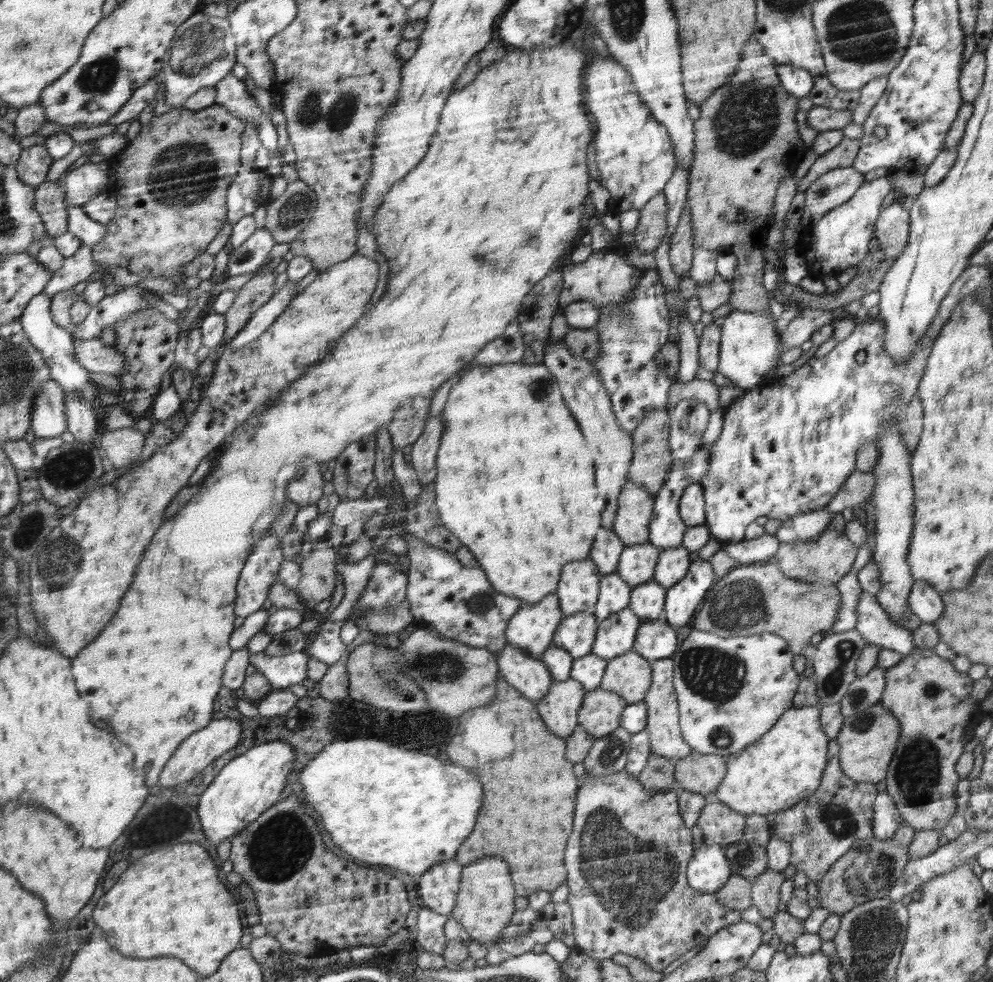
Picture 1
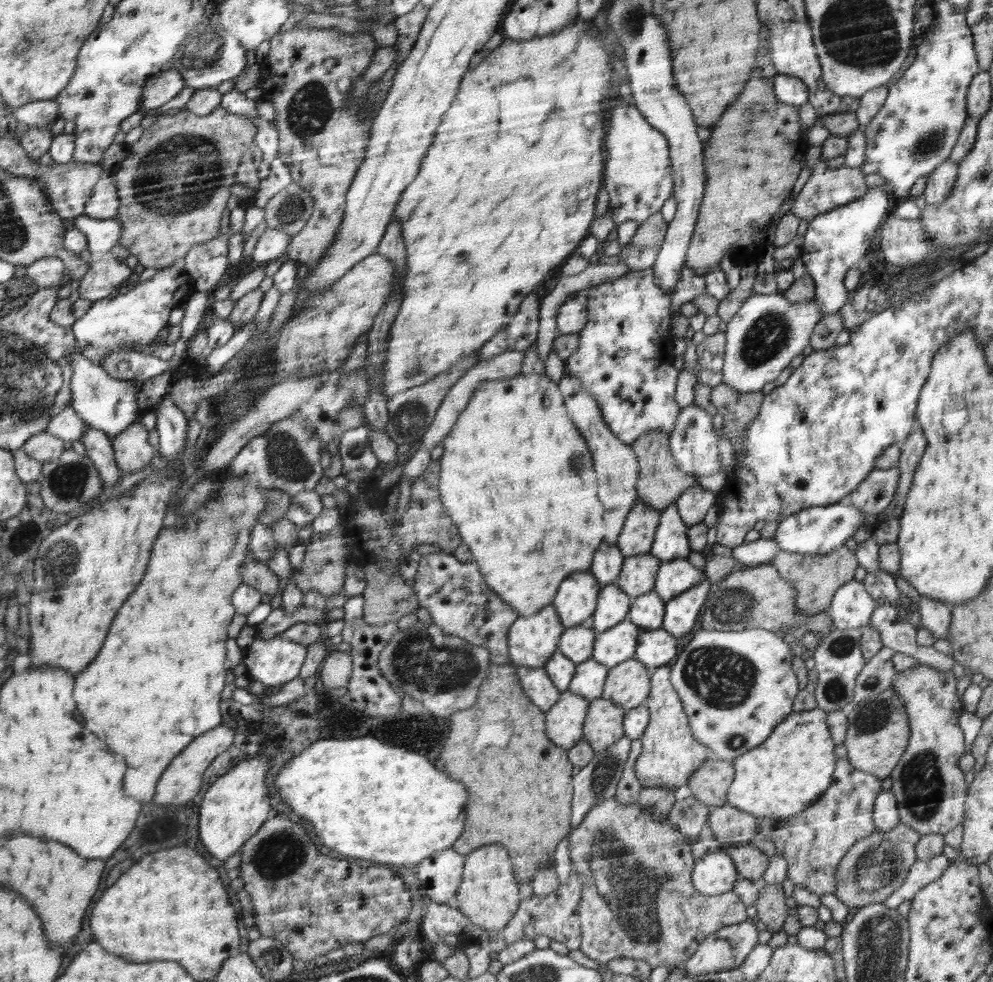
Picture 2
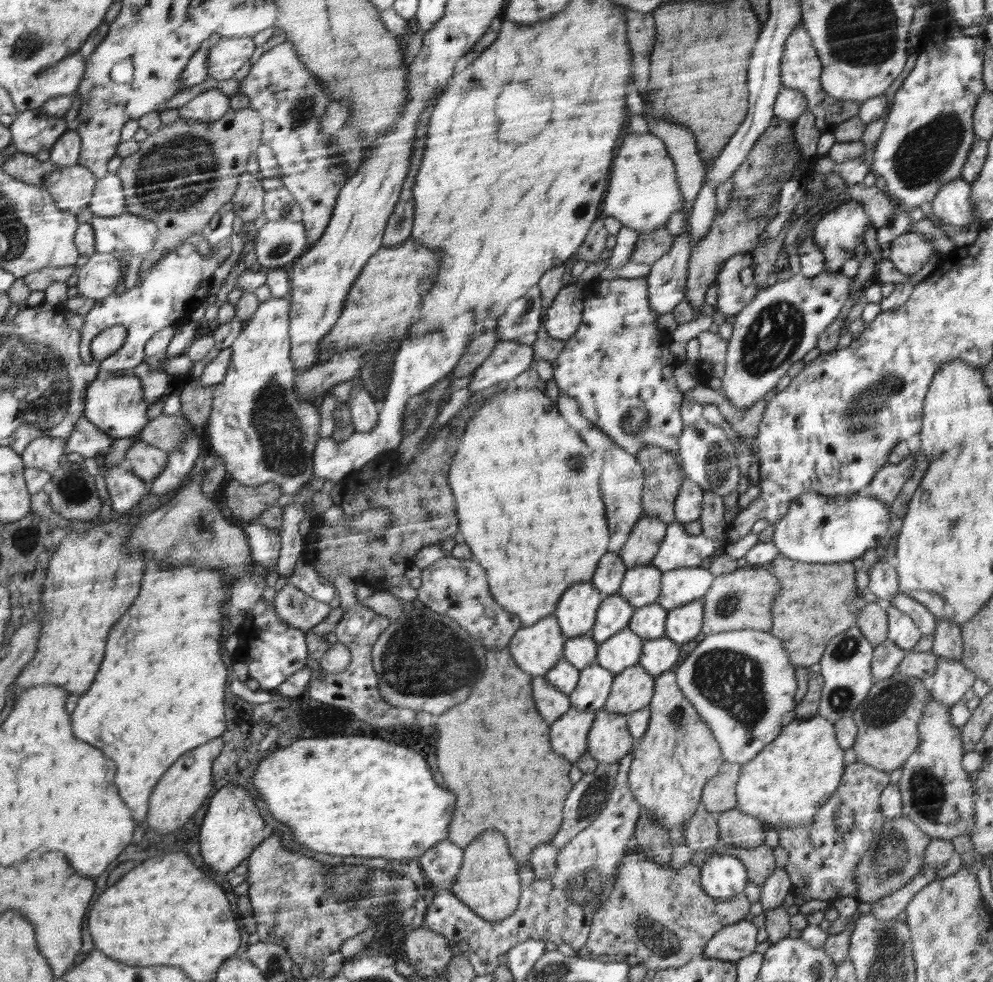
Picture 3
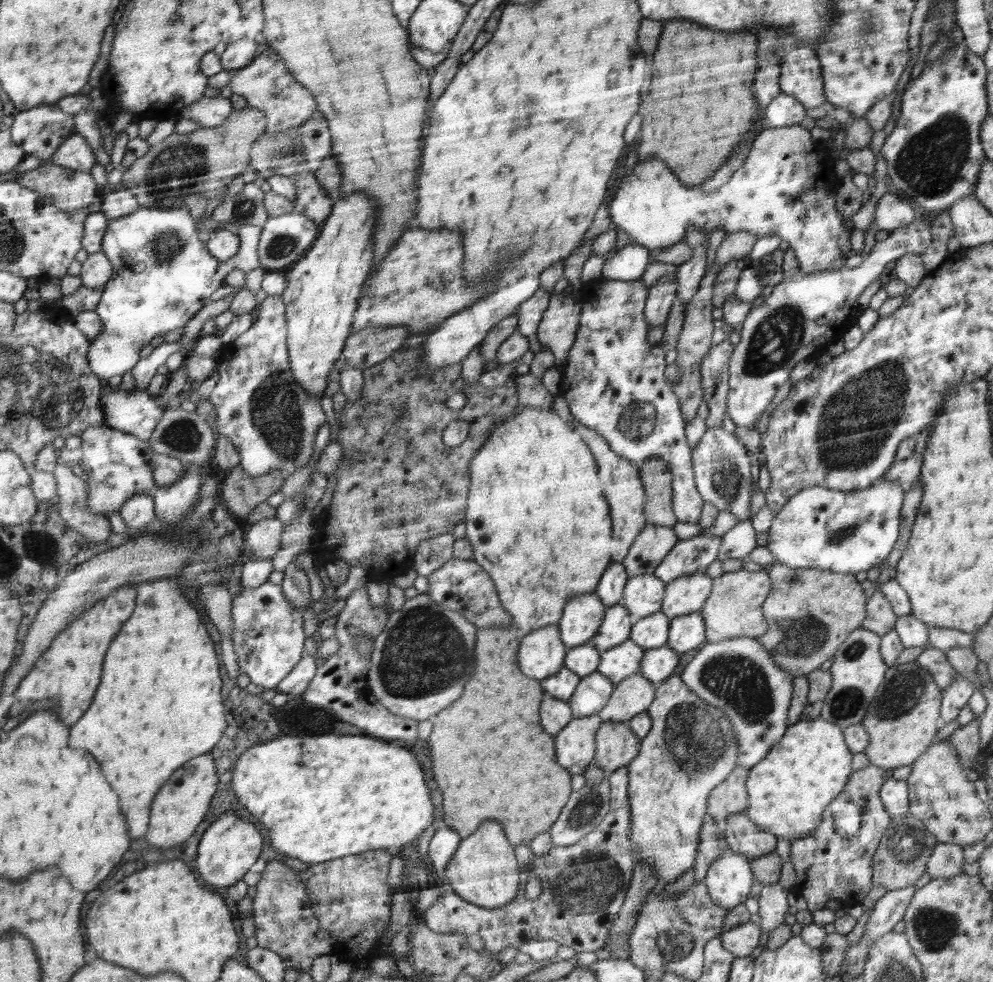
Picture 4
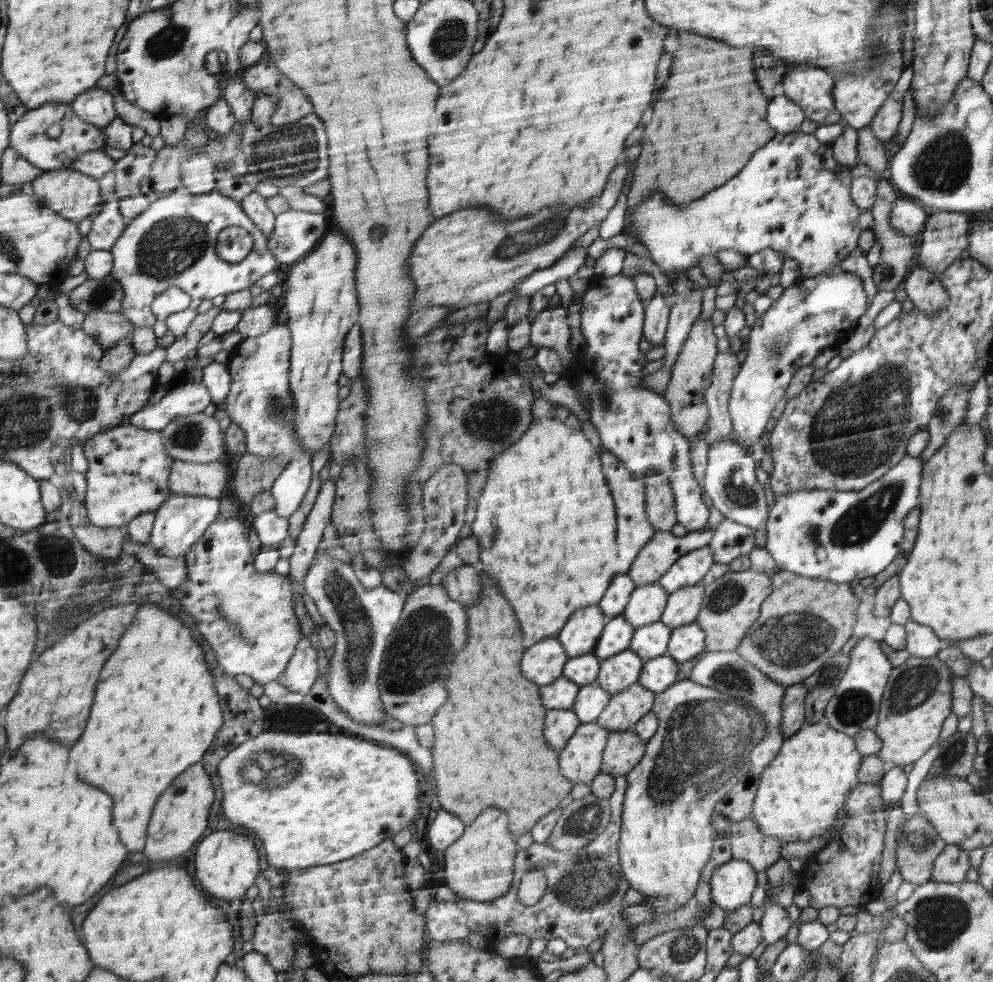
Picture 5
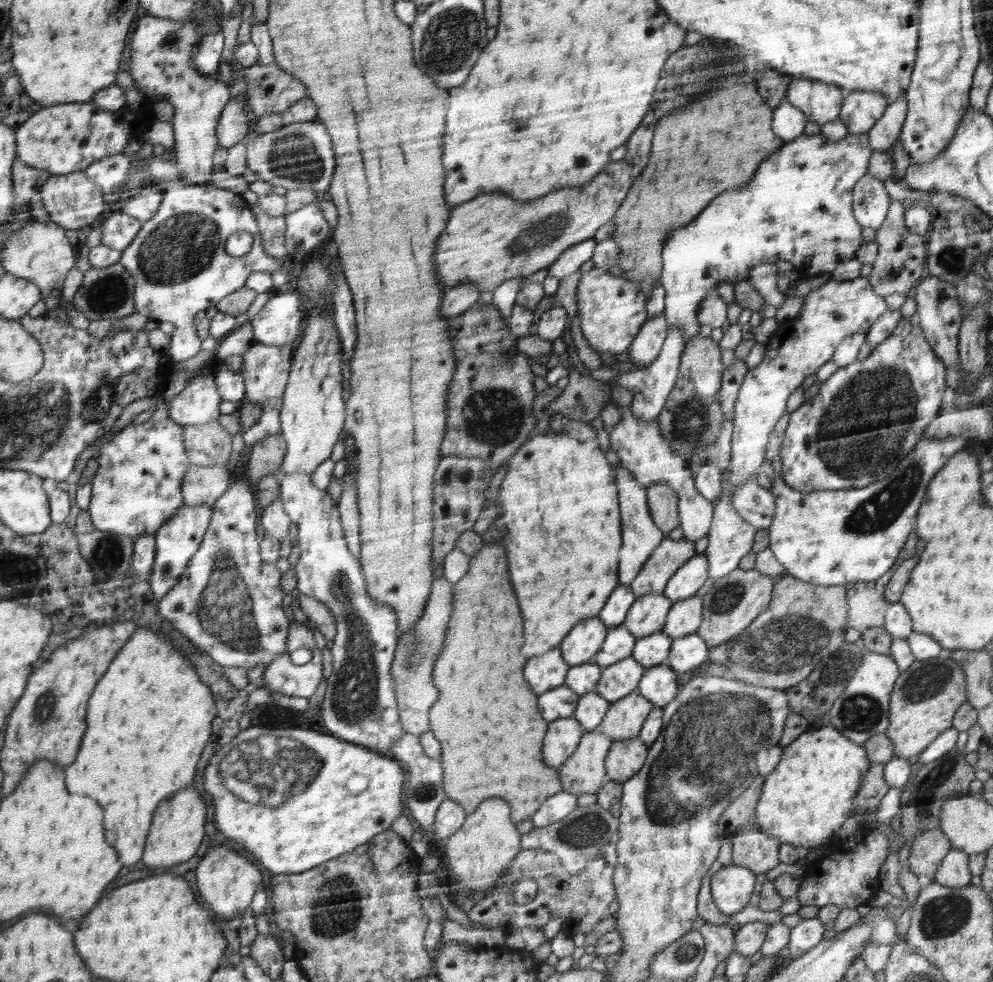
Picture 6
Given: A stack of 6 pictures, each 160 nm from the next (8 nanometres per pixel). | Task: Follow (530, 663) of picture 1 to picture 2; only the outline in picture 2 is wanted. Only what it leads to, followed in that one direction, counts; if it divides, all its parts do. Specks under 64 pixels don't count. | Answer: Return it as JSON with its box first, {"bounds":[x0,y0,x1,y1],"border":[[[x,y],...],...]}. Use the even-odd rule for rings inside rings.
{"bounds":[514,665,562,712],"border":[[[514,665],[522,680],[523,690],[537,707],[544,712],[558,704],[562,692],[551,681],[550,675],[543,668]]]}

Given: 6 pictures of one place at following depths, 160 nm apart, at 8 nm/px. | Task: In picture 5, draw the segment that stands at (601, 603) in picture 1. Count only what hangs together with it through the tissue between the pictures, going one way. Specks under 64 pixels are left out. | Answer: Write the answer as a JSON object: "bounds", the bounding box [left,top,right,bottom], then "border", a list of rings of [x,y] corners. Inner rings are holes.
{"bounds":[593,615,635,660],"border":[[[623,615],[610,617],[604,625],[604,630],[597,640],[593,653],[606,660],[613,654],[624,652],[631,646],[631,638],[634,636],[635,629]]]}

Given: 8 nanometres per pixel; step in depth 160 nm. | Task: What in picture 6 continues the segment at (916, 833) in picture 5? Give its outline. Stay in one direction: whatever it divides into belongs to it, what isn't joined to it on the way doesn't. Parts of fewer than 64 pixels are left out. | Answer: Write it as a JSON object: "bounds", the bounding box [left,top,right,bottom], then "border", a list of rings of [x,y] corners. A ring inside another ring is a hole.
{"bounds":[908,828,954,880],"border":[[[940,828],[925,831],[910,845],[908,866],[919,878],[927,876],[929,880],[935,880],[935,872],[954,848]]]}

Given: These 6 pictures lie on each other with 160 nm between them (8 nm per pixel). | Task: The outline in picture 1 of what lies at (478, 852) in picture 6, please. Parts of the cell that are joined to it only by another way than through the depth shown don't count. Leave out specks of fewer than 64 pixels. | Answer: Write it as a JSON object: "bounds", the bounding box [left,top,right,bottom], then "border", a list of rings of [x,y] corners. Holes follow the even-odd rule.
{"bounds":[451,858,514,947],"border":[[[484,858],[480,862],[473,862],[463,867],[461,881],[457,894],[457,901],[451,916],[464,929],[466,940],[474,940],[487,947],[495,944],[503,932],[510,925],[510,916],[514,912],[514,887],[508,864],[500,858]]]}

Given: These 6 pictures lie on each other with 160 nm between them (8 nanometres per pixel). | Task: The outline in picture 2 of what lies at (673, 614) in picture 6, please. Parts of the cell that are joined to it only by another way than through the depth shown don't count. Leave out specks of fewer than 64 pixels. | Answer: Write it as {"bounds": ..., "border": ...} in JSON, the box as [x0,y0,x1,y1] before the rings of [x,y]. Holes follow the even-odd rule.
{"bounds":[654,557,702,602],"border":[[[678,557],[672,561],[662,562],[654,591],[664,599],[664,602],[668,602],[696,586],[702,579],[702,572],[696,566]]]}

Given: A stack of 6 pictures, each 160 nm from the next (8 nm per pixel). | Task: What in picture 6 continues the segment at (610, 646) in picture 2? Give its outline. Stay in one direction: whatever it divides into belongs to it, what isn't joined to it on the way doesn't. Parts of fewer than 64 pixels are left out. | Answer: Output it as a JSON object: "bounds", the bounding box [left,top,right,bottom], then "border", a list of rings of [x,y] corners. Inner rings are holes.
{"bounds":[594,656,645,702],"border":[[[631,656],[615,662],[614,665],[608,665],[604,667],[603,678],[594,691],[610,702],[619,701],[636,692],[645,669],[644,665]]]}

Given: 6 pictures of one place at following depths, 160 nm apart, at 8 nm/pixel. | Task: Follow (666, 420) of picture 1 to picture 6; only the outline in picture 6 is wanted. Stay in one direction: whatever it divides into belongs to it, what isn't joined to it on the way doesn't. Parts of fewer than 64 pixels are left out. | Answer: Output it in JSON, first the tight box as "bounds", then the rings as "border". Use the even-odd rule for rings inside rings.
{"bounds":[647,482,679,535],"border":[[[659,482],[647,486],[647,502],[650,504],[655,525],[665,535],[679,528],[679,497],[671,486]]]}

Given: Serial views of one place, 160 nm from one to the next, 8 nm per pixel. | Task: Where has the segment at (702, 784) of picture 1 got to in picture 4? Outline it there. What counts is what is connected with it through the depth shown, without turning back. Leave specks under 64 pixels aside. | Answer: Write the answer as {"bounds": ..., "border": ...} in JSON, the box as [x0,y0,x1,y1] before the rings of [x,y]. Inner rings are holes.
{"bounds":[707,765,750,822],"border":[[[736,765],[736,774],[732,774],[732,778],[724,782],[724,786],[718,786],[716,794],[712,794],[712,802],[707,802],[709,818],[724,822],[734,814],[745,812],[748,808],[746,780],[750,773],[747,767]]]}

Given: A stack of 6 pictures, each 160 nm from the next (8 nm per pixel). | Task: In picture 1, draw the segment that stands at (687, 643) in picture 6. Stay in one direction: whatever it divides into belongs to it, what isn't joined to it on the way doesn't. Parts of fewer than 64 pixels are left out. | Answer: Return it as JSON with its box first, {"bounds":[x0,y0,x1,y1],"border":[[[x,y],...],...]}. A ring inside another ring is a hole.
{"bounds":[662,559,714,626],"border":[[[703,559],[692,562],[690,572],[667,590],[666,608],[662,617],[672,626],[684,626],[693,620],[692,614],[714,582],[712,566]]]}

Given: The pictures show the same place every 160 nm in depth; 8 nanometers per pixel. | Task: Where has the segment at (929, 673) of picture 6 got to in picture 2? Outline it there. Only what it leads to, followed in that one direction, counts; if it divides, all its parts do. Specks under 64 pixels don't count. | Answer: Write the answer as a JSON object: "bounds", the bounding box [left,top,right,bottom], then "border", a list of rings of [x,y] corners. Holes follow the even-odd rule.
{"bounds":[843,687,909,779],"border":[[[889,687],[874,698],[855,703],[846,712],[848,726],[843,742],[846,757],[856,769],[886,779],[891,775],[909,743],[908,715],[899,694]]]}

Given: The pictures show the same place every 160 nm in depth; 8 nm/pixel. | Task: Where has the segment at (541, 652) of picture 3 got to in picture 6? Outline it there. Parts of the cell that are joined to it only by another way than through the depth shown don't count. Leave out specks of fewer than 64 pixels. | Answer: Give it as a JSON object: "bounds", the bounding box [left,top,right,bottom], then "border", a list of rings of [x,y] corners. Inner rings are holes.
{"bounds":[524,647,570,694],"border":[[[556,647],[536,658],[530,658],[528,670],[524,670],[524,678],[532,682],[532,690],[536,690],[536,694],[542,694],[566,684],[569,670],[570,664],[559,647]]]}

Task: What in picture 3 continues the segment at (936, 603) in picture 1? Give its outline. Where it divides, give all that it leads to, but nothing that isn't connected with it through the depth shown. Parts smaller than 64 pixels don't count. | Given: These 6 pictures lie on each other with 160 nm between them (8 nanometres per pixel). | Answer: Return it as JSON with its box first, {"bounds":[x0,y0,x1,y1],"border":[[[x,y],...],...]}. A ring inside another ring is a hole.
{"bounds":[930,619,965,662],"border":[[[938,619],[930,650],[938,657],[965,662],[963,658],[963,637],[961,628],[952,619]]]}

